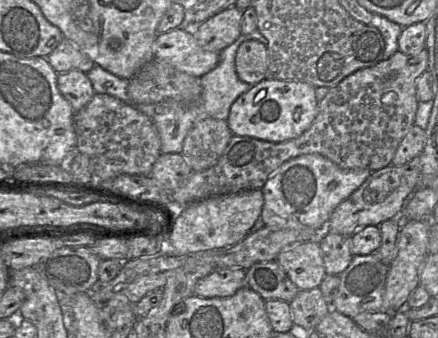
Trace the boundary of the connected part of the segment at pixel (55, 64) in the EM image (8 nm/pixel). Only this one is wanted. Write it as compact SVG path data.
M66 38L46 59L57 74L71 70L79 70L86 74L94 67L93 61Z

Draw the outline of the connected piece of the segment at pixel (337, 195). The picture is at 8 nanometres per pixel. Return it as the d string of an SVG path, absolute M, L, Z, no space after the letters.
M319 154L298 156L283 163L262 187L264 206L261 218L273 229L325 230L334 209L370 176L368 169L342 169Z

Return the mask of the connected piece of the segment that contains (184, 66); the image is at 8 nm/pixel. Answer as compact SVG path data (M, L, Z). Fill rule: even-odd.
M179 27L157 35L154 58L201 78L217 66L220 55L201 47L192 30Z

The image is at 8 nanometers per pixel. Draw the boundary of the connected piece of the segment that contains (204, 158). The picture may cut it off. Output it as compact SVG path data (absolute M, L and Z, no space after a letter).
M204 118L190 129L181 155L193 171L204 171L217 163L232 136L227 121Z

